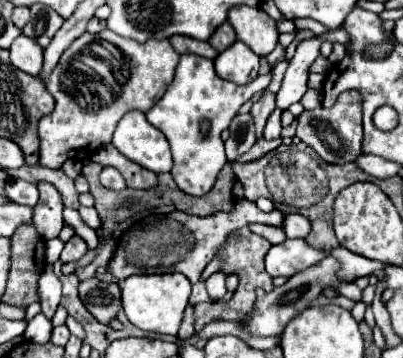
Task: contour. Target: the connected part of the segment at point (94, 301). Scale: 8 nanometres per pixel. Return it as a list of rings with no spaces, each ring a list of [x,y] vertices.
[[[96,278],[82,280],[80,282],[80,300],[100,322],[110,324],[110,320],[114,320],[120,310],[120,286],[102,284]]]

